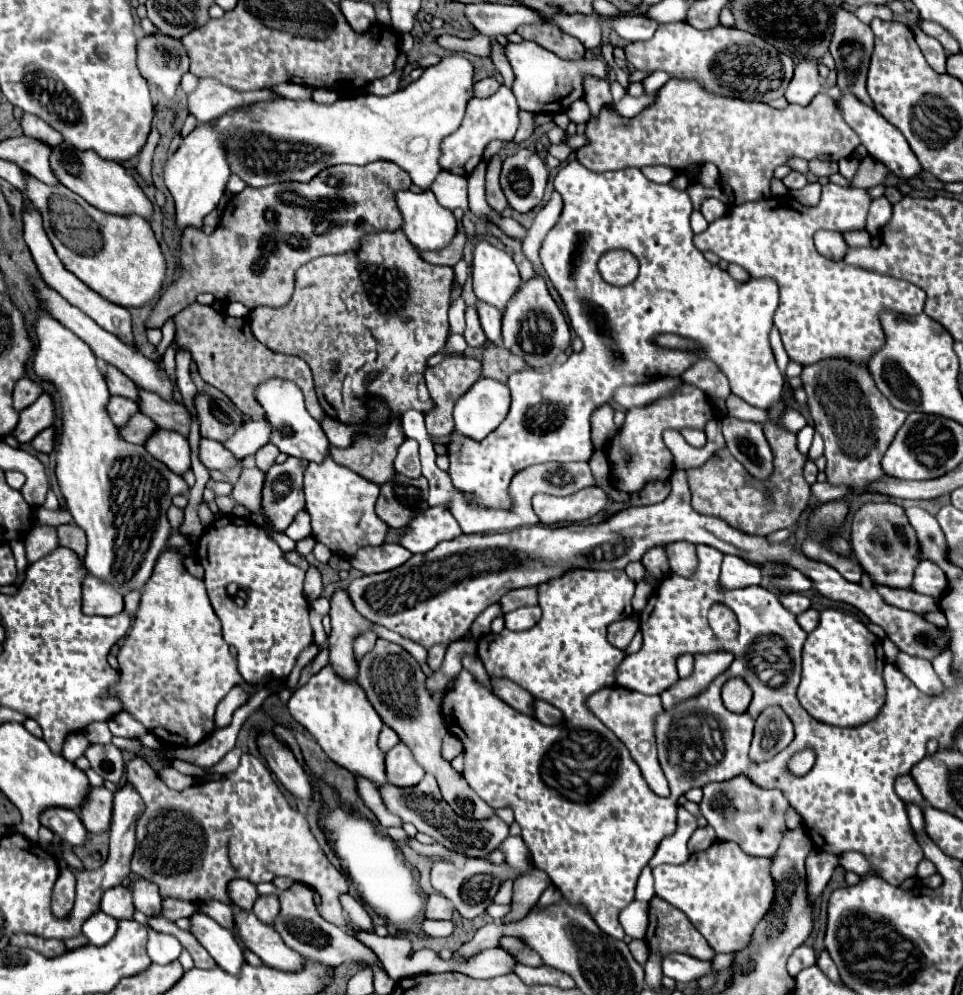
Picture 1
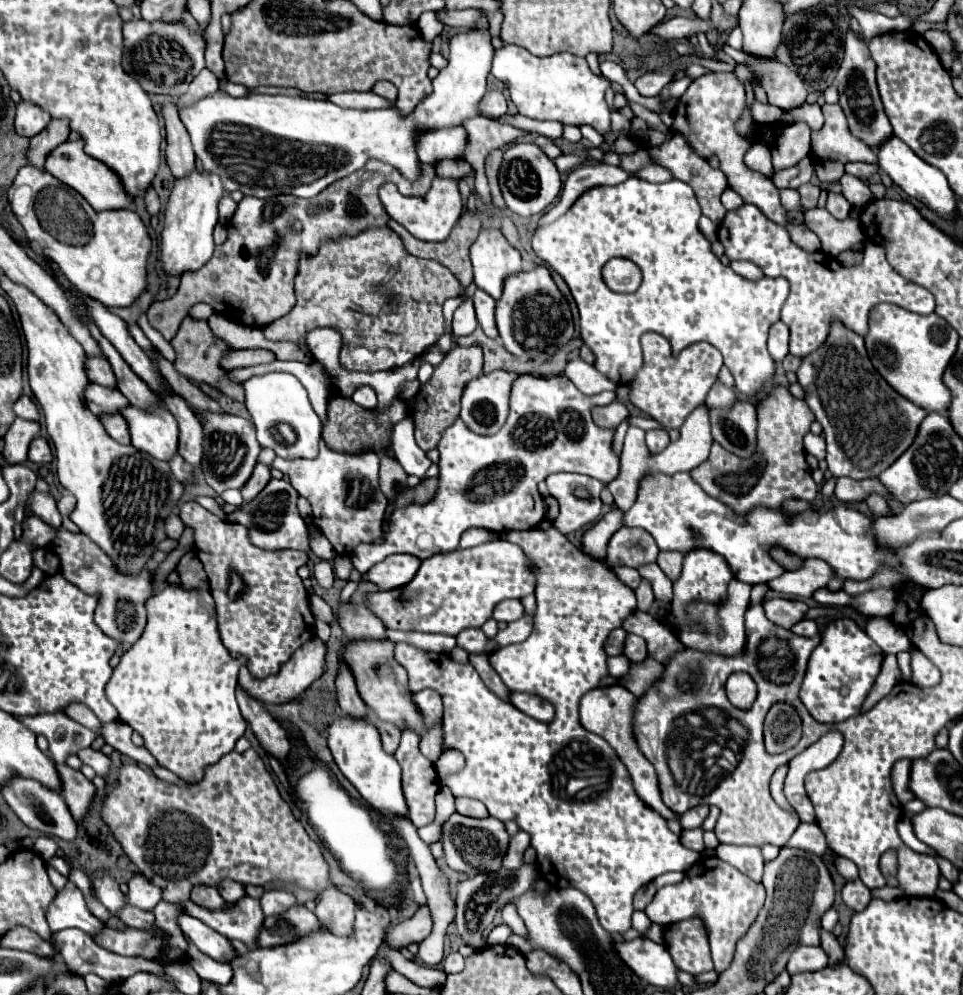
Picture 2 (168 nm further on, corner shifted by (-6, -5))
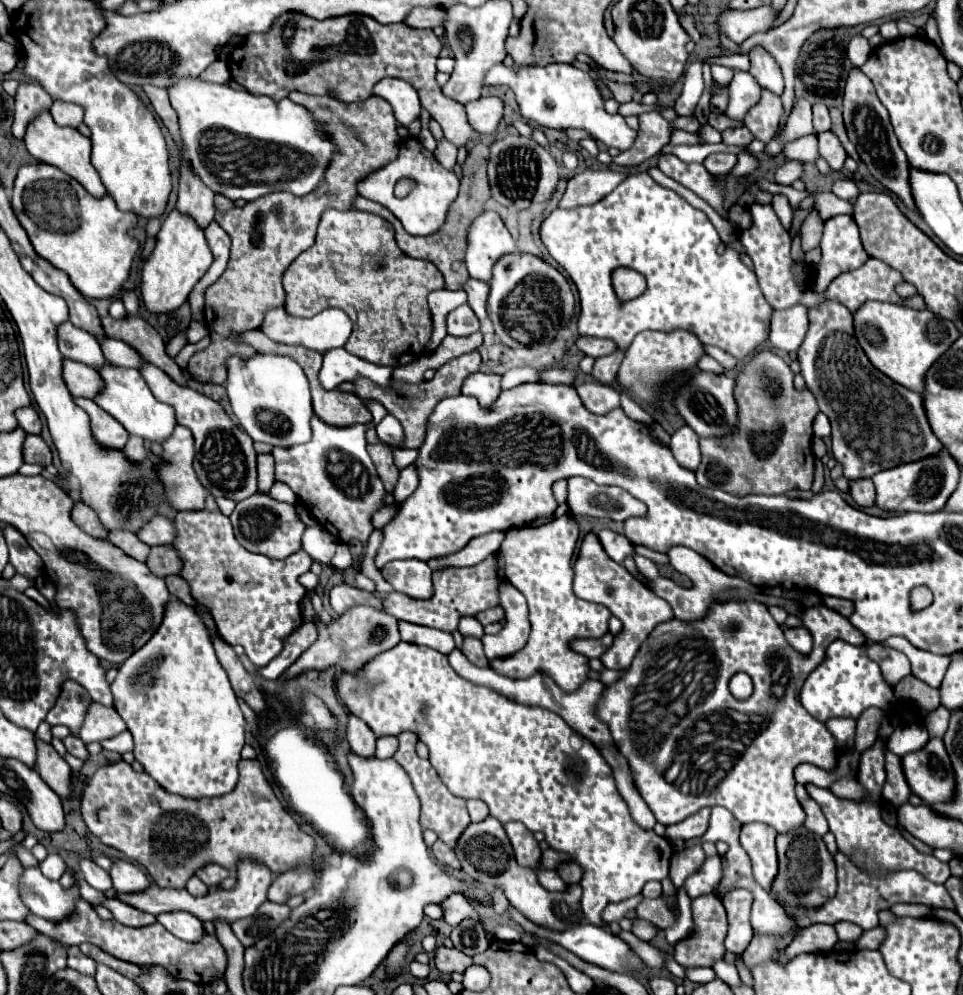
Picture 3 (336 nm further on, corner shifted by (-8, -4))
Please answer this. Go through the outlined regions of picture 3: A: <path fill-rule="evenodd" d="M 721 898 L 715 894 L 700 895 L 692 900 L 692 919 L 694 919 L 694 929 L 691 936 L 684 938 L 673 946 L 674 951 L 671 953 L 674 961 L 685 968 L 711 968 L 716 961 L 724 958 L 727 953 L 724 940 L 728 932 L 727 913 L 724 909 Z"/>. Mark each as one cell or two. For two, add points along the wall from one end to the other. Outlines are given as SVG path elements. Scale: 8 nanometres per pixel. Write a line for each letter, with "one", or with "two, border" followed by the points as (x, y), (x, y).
A: one

